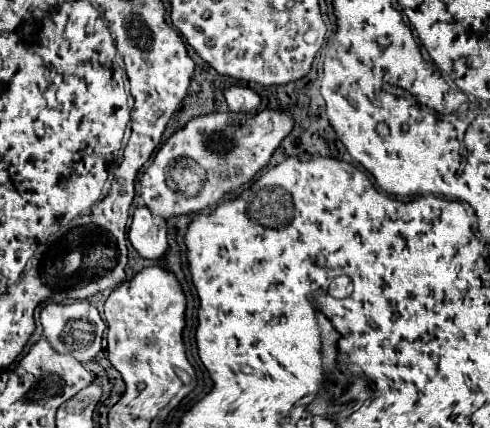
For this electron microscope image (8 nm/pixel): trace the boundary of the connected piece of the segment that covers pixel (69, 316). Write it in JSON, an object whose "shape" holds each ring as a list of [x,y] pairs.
{"shape":[[[88,301],[76,303],[48,303],[40,313],[40,323],[44,327],[44,337],[48,343],[64,355],[76,357],[80,363],[88,363],[100,351],[100,341],[104,333],[104,321],[100,319],[98,309]]]}

